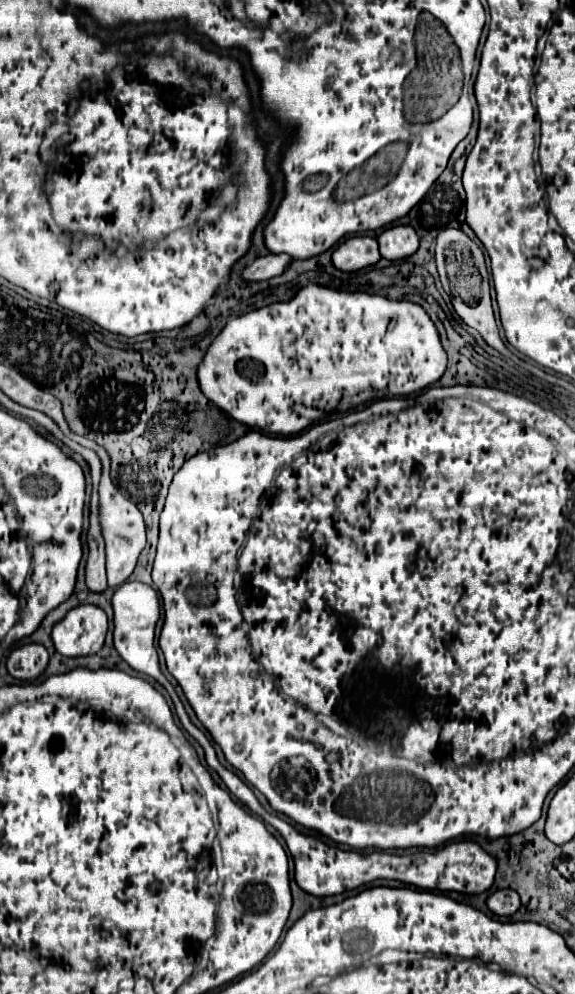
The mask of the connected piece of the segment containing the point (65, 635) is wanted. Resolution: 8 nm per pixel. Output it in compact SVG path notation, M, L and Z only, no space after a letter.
M79 605L53 627L51 637L61 655L83 657L95 655L103 647L107 629L109 621L103 609L95 605Z

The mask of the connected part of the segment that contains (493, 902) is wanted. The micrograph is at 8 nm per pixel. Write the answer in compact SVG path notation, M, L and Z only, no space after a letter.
M499 889L487 899L487 905L495 915L511 917L521 907L521 899L513 889Z

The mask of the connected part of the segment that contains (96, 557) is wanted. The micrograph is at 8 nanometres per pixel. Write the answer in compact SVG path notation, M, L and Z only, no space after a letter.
M95 505L91 509L91 527L87 533L87 543L89 543L89 559L87 559L87 567L85 567L87 587L95 593L101 593L107 589L105 541L101 537L101 523L95 517Z

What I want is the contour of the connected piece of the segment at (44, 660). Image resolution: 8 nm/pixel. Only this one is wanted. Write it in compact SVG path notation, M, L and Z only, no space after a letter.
M31 643L15 649L7 657L7 671L19 681L33 681L43 675L49 663L49 653L43 645Z

